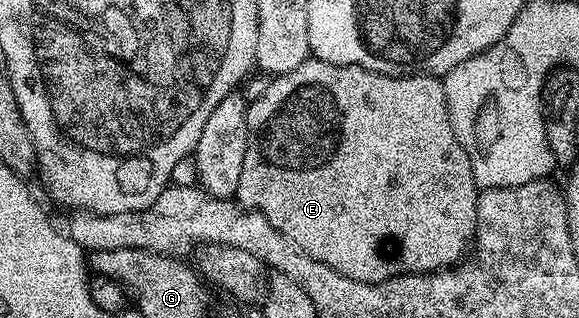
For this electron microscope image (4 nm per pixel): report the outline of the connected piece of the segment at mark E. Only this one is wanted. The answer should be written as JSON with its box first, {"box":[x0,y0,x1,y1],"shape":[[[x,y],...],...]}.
{"box":[235,58,478,284],"shape":[[[309,58],[302,62],[302,66],[298,66],[298,70],[290,70],[267,82],[269,84],[261,90],[260,97],[249,103],[246,114],[248,145],[242,158],[242,174],[238,178],[235,194],[235,199],[243,207],[261,212],[270,226],[290,238],[290,242],[294,242],[310,258],[330,266],[330,270],[346,278],[354,278],[354,282],[377,284],[403,272],[438,272],[441,268],[453,267],[469,251],[476,235],[478,185],[472,173],[470,158],[458,142],[454,126],[450,126],[443,79],[423,74],[387,76],[353,64],[331,64]]]}

